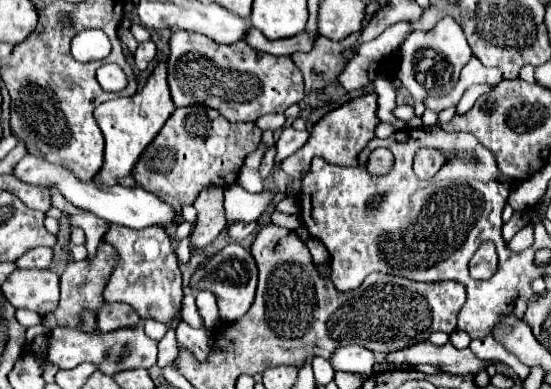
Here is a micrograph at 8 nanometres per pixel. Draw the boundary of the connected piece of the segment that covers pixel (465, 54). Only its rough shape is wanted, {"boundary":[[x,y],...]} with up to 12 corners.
{"boundary":[[444,16],[412,32],[396,76],[420,114],[452,92],[472,58],[462,28]]}

